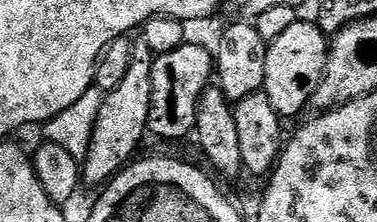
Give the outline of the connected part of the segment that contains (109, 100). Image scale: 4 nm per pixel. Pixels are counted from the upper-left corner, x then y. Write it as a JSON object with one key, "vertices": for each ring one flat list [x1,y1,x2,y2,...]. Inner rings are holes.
{"vertices":[[143,44,133,46,131,67,123,83,115,91,105,94,103,107,99,107,99,119,95,119,95,131,91,135,91,147,81,165,81,180,87,186,104,187,138,156,137,148,147,137,149,112,151,111,151,67,153,53]]}

